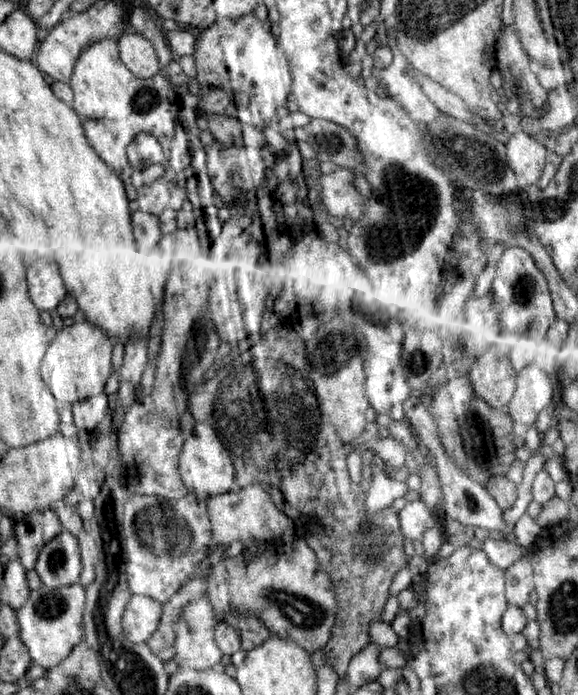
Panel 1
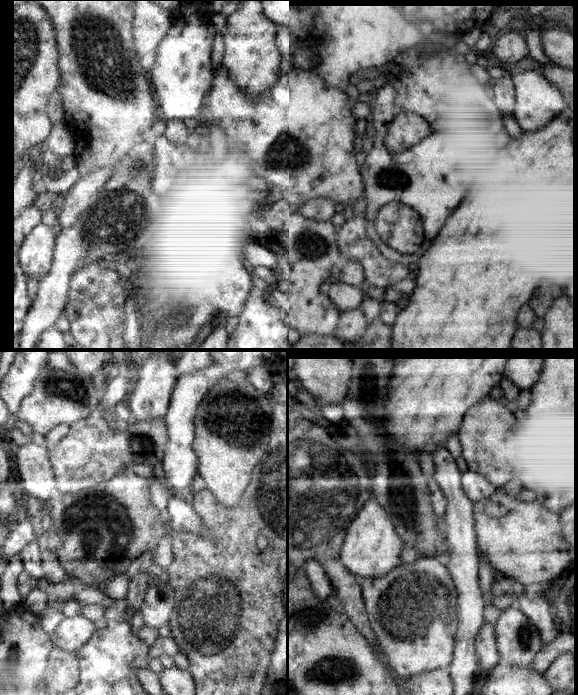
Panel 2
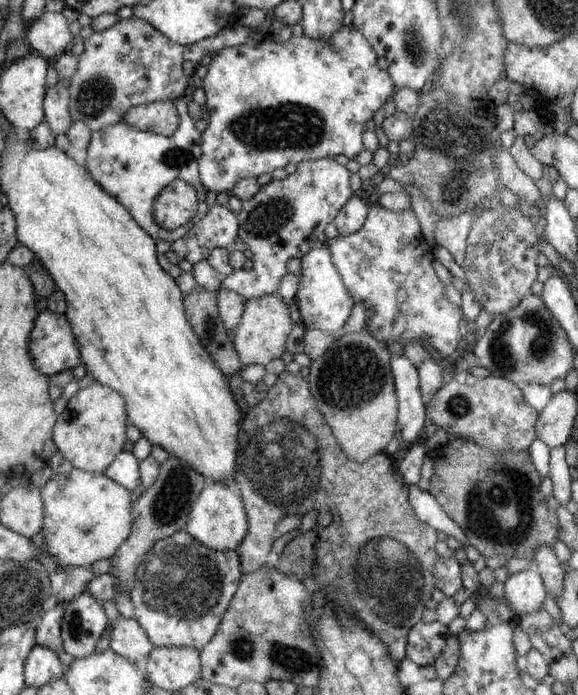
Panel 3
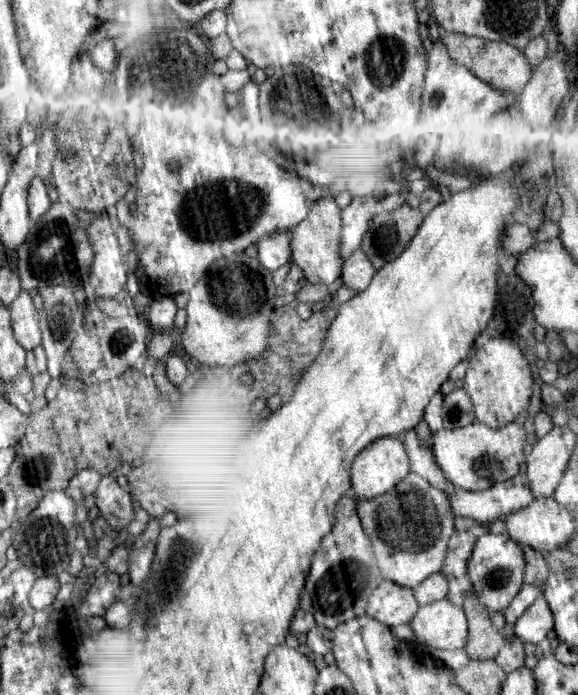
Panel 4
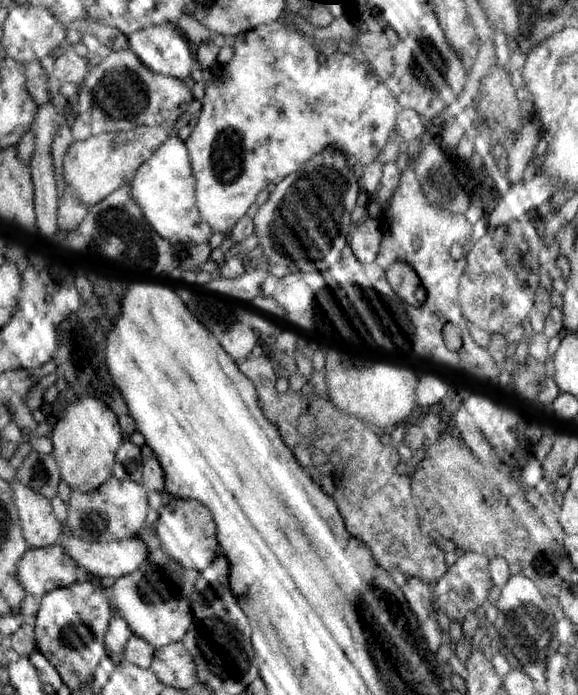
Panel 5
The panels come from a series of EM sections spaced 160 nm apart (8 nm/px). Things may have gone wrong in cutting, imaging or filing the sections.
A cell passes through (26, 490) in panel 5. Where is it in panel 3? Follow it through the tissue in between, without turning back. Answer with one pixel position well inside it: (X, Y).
(22, 509)

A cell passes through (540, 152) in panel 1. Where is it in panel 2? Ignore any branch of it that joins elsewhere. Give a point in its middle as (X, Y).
(35, 257)

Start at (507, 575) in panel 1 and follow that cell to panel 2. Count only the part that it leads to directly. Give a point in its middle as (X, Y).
(62, 674)

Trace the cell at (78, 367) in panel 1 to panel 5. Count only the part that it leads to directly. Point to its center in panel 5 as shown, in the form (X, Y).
(87, 439)

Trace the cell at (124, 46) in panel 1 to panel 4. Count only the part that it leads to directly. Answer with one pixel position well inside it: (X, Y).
(499, 65)

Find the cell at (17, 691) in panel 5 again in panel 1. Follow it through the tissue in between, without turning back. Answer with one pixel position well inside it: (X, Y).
(15, 592)

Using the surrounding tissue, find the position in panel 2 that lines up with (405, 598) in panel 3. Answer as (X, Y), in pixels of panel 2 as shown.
(195, 635)

